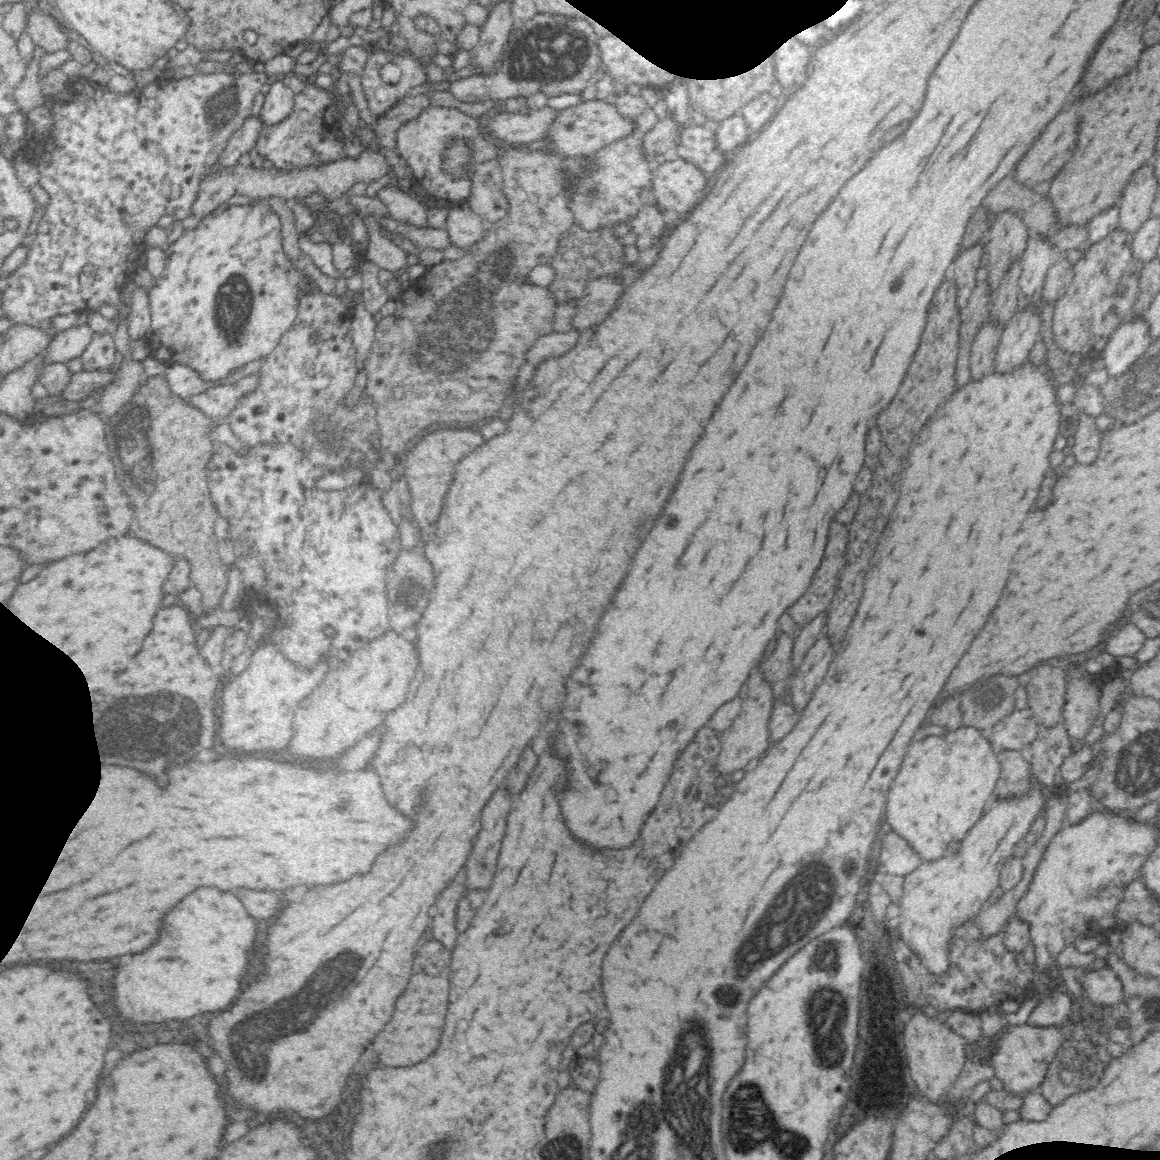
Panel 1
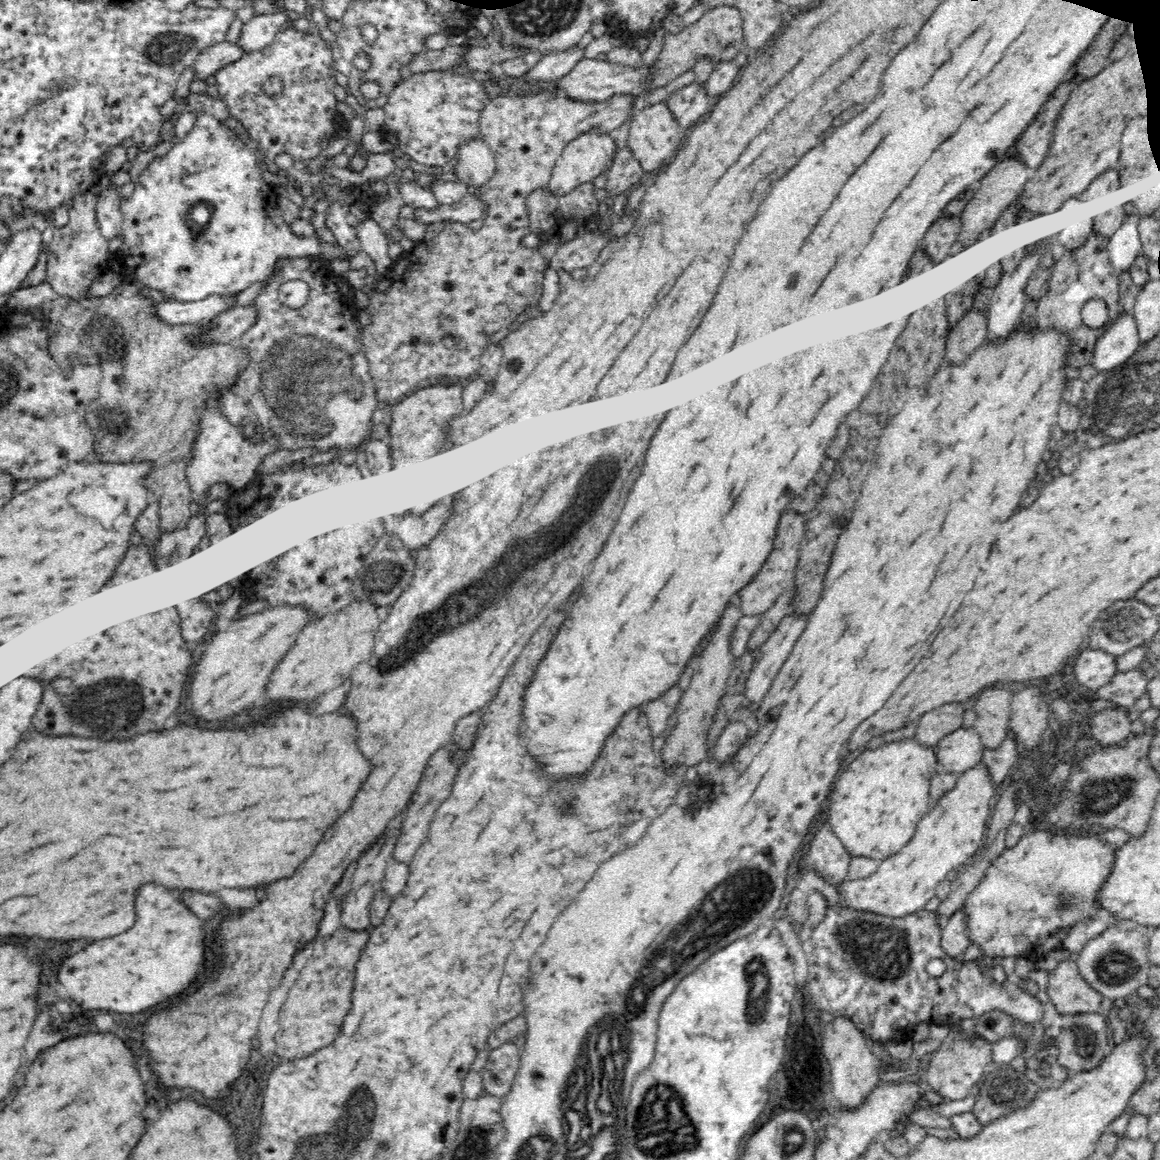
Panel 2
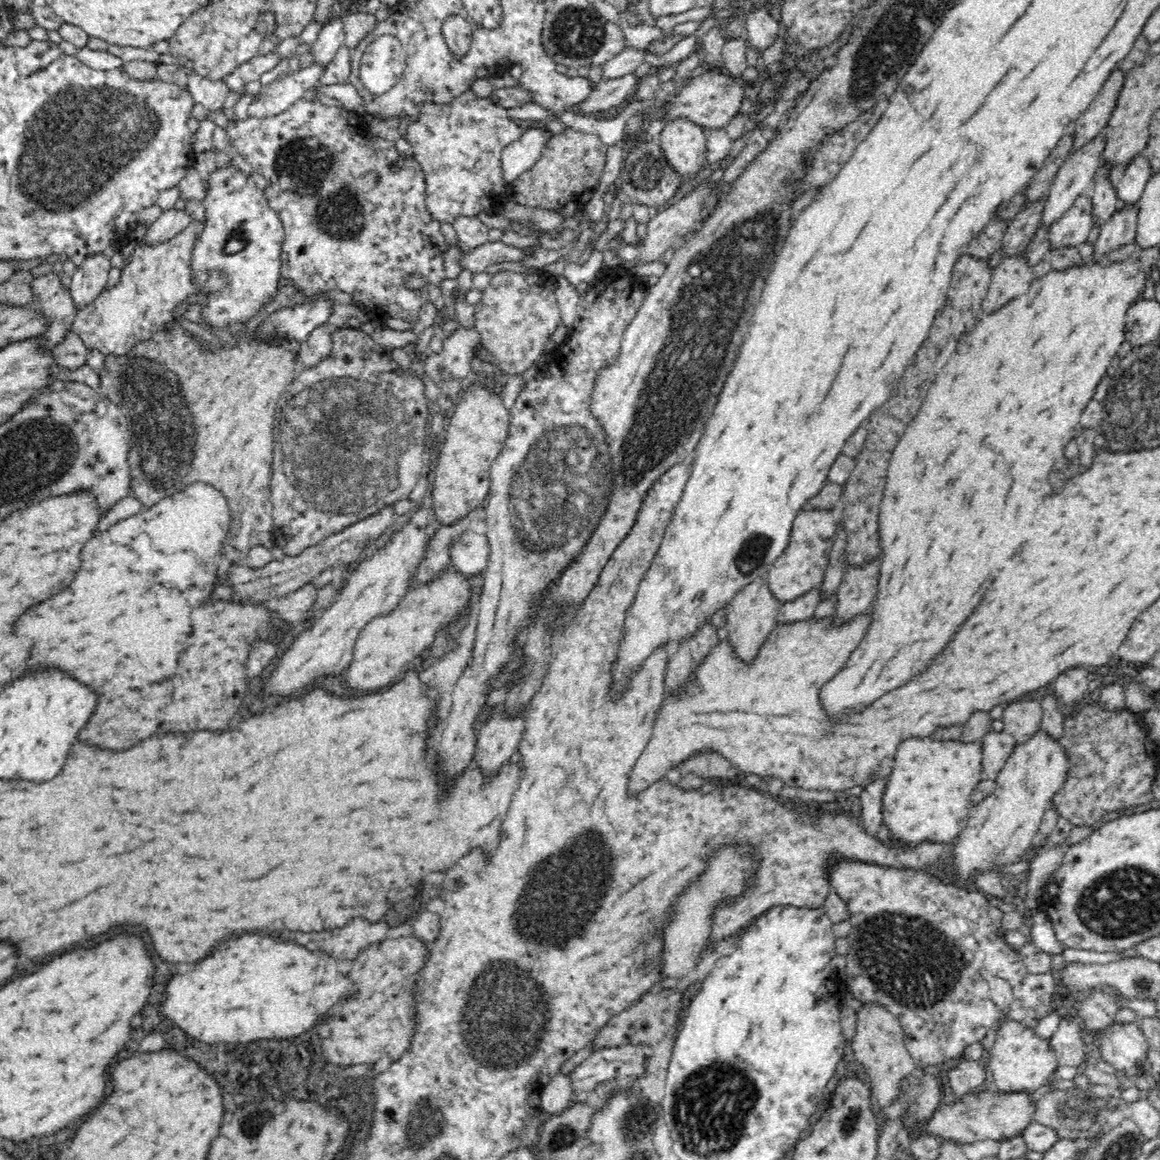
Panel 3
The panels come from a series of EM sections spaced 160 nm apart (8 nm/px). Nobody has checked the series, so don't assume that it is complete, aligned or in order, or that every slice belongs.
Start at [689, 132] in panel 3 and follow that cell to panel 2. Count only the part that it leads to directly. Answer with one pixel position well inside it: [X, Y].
[654, 136]

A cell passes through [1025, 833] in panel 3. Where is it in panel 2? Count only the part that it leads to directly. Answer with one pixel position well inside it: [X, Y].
[904, 884]

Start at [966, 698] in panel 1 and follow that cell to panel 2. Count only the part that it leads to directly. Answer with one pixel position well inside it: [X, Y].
[937, 724]

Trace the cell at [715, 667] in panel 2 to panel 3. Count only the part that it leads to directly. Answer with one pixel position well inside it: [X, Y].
[751, 617]

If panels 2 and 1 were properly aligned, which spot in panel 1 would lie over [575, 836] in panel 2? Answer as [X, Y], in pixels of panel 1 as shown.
[650, 836]

